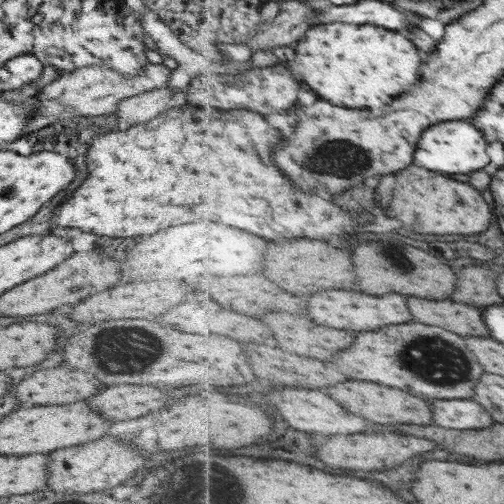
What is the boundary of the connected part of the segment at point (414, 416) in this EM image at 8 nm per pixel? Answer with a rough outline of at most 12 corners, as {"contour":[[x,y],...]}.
{"contour":[[345,382],[327,390],[377,424],[425,424],[433,414],[409,392]]}

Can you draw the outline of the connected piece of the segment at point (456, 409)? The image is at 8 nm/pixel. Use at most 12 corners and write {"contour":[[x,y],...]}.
{"contour":[[437,400],[435,420],[443,428],[493,426],[475,400]]}

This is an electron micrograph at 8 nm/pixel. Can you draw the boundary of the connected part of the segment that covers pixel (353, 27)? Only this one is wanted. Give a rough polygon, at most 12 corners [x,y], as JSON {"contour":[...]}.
{"contour":[[321,24],[303,80],[343,108],[383,108],[421,78],[399,32]]}

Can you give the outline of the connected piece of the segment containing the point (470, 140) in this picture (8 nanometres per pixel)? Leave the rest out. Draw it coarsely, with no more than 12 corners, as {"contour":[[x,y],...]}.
{"contour":[[465,122],[423,132],[415,160],[443,174],[491,162],[487,140]]}

